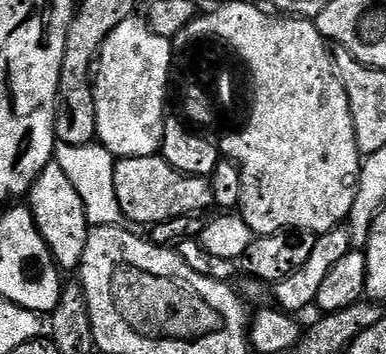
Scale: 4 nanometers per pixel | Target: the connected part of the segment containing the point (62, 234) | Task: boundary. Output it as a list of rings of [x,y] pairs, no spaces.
[[[55,160],[44,168],[43,174],[33,184],[29,195],[29,209],[58,267],[65,272],[76,271],[81,265],[91,225],[86,218],[79,192]]]

